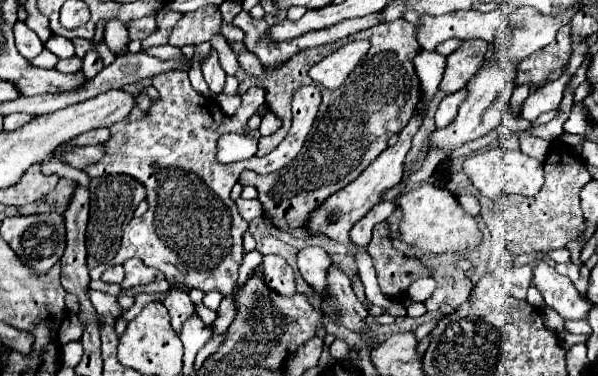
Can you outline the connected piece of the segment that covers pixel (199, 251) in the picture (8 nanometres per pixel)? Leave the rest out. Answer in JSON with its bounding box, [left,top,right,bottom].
[83,72,321,296]

